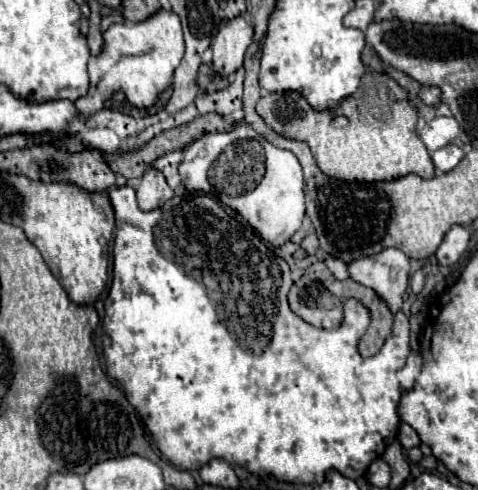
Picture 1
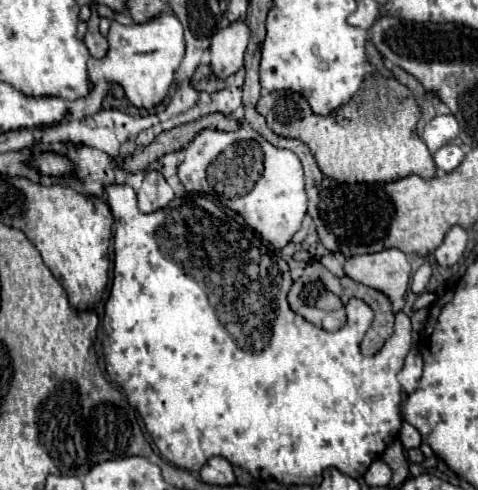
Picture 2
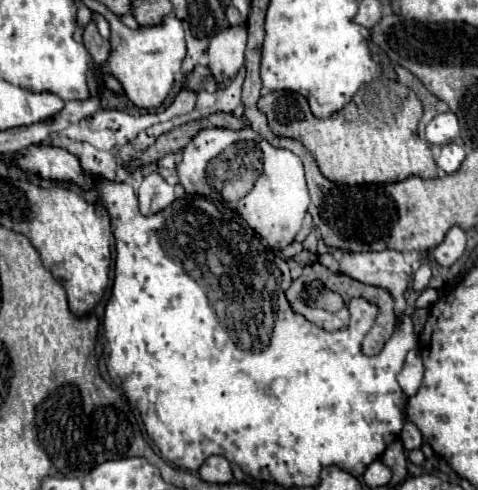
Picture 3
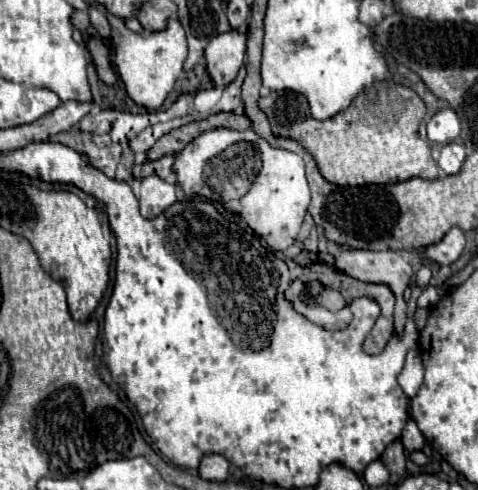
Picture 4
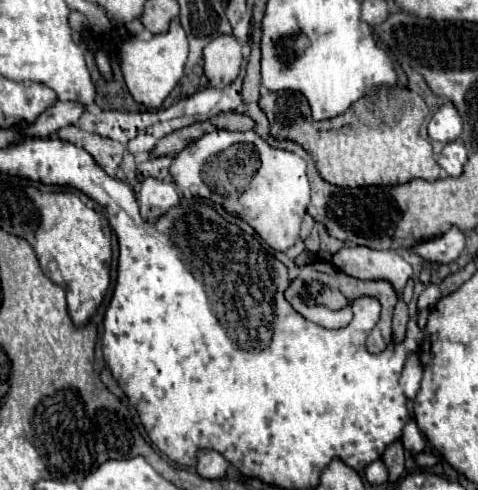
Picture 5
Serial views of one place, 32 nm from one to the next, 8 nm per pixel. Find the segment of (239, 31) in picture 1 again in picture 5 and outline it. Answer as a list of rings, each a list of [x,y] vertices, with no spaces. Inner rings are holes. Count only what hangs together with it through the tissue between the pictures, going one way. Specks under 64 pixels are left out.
[[[218,36],[204,48],[204,74],[208,78],[208,88],[230,86],[242,64],[240,44],[234,36]]]

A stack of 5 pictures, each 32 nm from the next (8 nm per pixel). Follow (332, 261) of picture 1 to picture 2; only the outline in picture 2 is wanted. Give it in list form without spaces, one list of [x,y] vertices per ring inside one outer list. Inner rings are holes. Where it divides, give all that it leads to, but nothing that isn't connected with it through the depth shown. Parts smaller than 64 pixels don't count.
[[[326,254],[326,256],[322,256],[320,258],[320,262],[332,272],[332,274],[336,274],[336,276],[344,276],[344,270],[342,270],[342,262],[334,256],[334,254]]]

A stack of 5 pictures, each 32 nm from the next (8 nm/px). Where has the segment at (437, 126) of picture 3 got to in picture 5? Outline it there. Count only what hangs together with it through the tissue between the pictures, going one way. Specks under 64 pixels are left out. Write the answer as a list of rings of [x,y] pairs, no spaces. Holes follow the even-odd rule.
[[[446,102],[428,122],[428,134],[432,140],[452,142],[462,132],[462,118],[452,102]]]

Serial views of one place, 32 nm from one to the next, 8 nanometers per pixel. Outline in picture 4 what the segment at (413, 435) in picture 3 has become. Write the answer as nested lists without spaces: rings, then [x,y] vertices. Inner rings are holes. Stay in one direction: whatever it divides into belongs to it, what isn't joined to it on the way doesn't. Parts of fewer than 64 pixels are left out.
[[[410,420],[406,426],[404,426],[404,432],[402,432],[402,444],[408,452],[414,452],[414,450],[422,450],[424,448],[424,436],[422,432],[418,430],[416,422]]]

